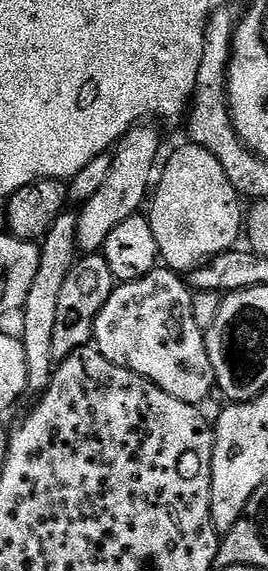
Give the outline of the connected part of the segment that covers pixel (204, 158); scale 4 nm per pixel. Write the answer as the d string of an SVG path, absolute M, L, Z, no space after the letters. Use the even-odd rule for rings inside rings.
M185 144L167 163L165 162L162 163L161 173L158 175L157 185L154 187L153 197L149 202L149 210L151 206L149 219L153 236L156 237L159 245L160 259L176 272L190 272L202 262L232 249L238 243L235 241L241 238L241 231L245 226L245 206L243 210L244 203L233 184L230 183L225 168L221 166L215 155L205 148Z

